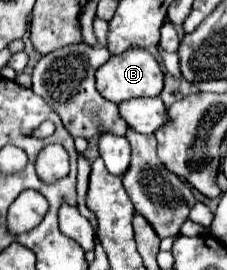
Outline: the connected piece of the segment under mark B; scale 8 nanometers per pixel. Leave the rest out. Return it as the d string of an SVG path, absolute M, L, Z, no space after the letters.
M130 49L120 55L112 55L96 71L96 87L102 97L114 103L122 103L126 99L136 99L136 97L156 97L164 89L164 73L158 61L146 49Z

